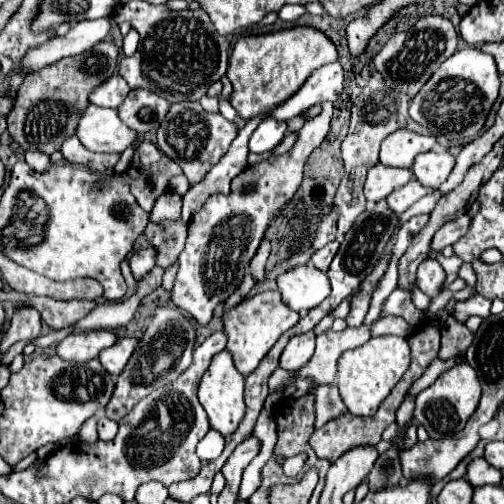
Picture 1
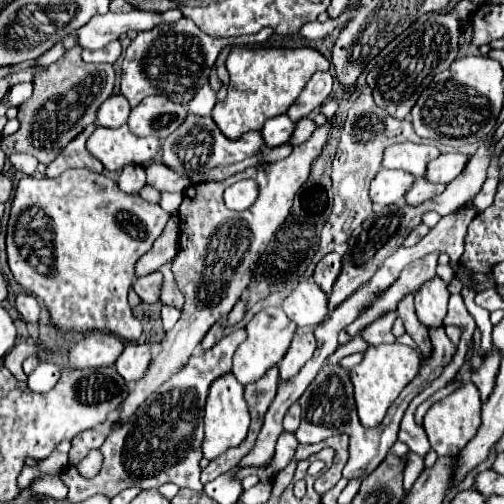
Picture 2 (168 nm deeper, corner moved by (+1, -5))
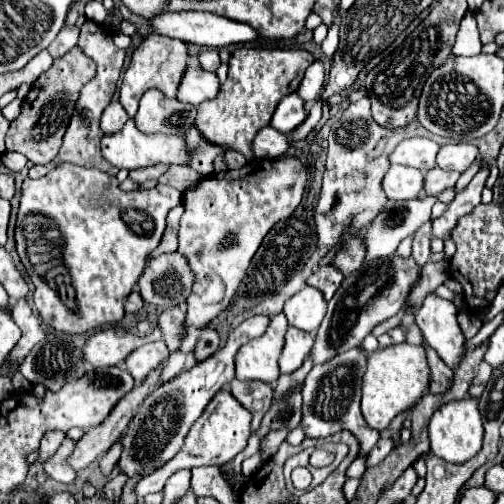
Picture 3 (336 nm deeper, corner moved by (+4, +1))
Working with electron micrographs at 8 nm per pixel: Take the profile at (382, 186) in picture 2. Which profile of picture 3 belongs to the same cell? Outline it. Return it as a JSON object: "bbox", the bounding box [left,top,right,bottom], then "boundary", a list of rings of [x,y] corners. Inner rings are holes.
{"bbox":[383,166,423,200],"boundary":[[[391,166],[383,178],[389,200],[409,200],[423,194],[423,172],[407,166]]]}

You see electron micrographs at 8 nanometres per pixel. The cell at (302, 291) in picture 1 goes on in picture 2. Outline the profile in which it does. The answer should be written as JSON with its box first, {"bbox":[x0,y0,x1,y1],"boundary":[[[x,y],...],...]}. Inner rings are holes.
{"bbox":[282,280,328,328],"boundary":[[[306,280],[296,286],[282,308],[298,328],[314,328],[328,314],[328,296],[314,282]]]}

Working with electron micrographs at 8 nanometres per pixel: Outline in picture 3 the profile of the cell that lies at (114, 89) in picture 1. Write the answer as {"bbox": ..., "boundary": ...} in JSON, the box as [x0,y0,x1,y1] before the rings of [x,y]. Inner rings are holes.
{"bbox":[101,100,129,134],"boundary":[[[111,100],[111,104],[103,110],[101,130],[103,130],[103,134],[119,132],[127,120],[129,120],[129,116],[127,116],[127,112],[121,108],[119,100]]]}

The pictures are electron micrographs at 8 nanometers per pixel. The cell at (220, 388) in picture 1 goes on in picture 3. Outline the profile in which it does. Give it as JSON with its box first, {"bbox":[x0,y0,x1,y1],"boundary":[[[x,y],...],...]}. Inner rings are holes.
{"bbox":[135,390,251,498],"boundary":[[[219,390],[211,402],[207,404],[207,408],[203,410],[201,418],[193,424],[191,432],[187,434],[185,438],[185,444],[181,448],[181,452],[169,460],[165,466],[157,468],[157,472],[151,472],[149,476],[141,478],[137,484],[135,484],[135,494],[139,498],[145,498],[147,494],[151,492],[159,492],[163,486],[165,486],[165,480],[181,470],[181,468],[193,468],[193,466],[221,466],[225,462],[229,462],[235,454],[239,454],[245,446],[247,446],[247,438],[251,436],[251,430],[249,430],[249,424],[251,424],[251,414],[229,394],[229,390]]]}

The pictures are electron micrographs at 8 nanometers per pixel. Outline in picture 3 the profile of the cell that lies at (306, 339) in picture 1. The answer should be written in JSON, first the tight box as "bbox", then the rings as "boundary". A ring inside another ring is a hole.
{"bbox":[279,326,313,374],"boundary":[[[289,326],[287,334],[285,334],[285,348],[283,348],[283,354],[279,358],[281,372],[283,374],[295,372],[303,364],[303,358],[311,352],[311,348],[313,348],[311,334]]]}

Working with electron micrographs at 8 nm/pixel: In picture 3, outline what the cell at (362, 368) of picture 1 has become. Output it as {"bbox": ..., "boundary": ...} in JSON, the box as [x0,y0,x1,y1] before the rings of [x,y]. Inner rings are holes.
{"bbox":[361,342,429,430],"boundary":[[[403,342],[403,344],[379,348],[369,354],[367,370],[363,374],[363,384],[361,384],[363,418],[371,428],[385,430],[397,414],[411,408],[423,396],[427,386],[429,386],[429,368],[427,368],[423,346]]]}

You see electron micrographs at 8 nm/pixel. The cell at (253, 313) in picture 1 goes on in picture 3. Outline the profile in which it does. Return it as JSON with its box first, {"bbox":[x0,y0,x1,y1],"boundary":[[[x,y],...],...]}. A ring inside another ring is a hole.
{"bbox":[235,312,287,384],"boundary":[[[283,312],[269,316],[271,324],[267,332],[255,340],[243,344],[235,356],[235,378],[261,380],[275,384],[279,378],[277,360],[281,356],[287,332],[287,318]]]}

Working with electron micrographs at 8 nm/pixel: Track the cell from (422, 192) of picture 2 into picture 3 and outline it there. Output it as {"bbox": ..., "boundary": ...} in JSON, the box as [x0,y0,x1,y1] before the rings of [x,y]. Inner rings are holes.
{"bbox":[423,168,459,196],"boundary":[[[433,168],[425,174],[425,182],[423,188],[427,192],[427,196],[437,196],[439,192],[443,192],[449,186],[455,186],[459,178],[459,172],[445,172],[441,168]]]}

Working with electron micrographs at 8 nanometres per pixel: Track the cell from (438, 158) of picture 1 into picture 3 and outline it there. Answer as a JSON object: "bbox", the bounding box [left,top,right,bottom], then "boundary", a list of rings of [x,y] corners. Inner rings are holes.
{"bbox":[437,144,477,172],"boundary":[[[447,144],[441,146],[437,154],[437,166],[441,170],[457,170],[465,172],[471,162],[477,158],[477,148],[473,144]]]}

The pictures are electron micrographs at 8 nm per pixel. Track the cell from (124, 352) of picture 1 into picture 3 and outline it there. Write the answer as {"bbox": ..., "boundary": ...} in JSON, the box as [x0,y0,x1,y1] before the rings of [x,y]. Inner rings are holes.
{"bbox":[125,342,169,382],"boundary":[[[149,342],[139,346],[135,352],[131,352],[131,356],[127,356],[125,360],[125,366],[127,366],[127,372],[131,372],[131,376],[139,382],[163,360],[167,360],[167,356],[169,356],[169,350],[165,342]]]}

